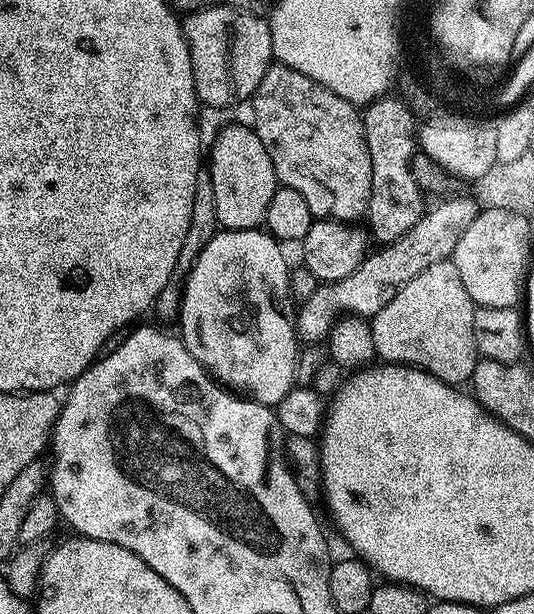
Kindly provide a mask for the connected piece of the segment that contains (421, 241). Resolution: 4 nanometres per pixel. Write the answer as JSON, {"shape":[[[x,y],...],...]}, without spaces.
{"shape":[[[469,195],[468,197],[460,196],[454,200],[446,199],[448,198],[441,199],[441,204],[436,204],[433,208],[431,205],[425,211],[424,216],[418,218],[418,222],[414,222],[414,226],[410,226],[410,230],[406,230],[406,234],[402,234],[402,238],[398,238],[392,244],[377,247],[377,252],[369,251],[365,255],[364,261],[350,274],[346,274],[346,278],[317,283],[310,296],[299,305],[300,313],[295,313],[294,316],[299,339],[304,342],[324,342],[329,339],[334,325],[341,318],[376,316],[378,310],[382,310],[382,306],[386,306],[386,302],[390,302],[390,298],[394,298],[396,289],[406,286],[406,282],[410,282],[410,278],[414,278],[414,274],[422,274],[422,270],[426,270],[426,266],[434,266],[434,262],[449,259],[458,246],[458,238],[462,238],[462,234],[466,234],[466,226],[470,226],[470,222],[474,222],[478,205],[475,199]]]}

